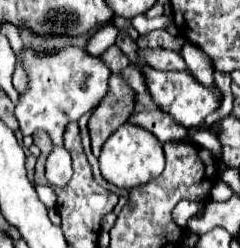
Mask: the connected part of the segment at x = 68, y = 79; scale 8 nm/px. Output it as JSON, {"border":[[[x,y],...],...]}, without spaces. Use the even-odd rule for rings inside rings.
{"border":[[[64,47],[60,53],[38,57],[32,51],[22,51],[24,65],[30,77],[30,89],[16,105],[16,119],[22,133],[46,129],[52,137],[54,149],[62,149],[62,133],[70,121],[78,121],[84,113],[96,107],[108,91],[110,71],[102,59],[88,55],[78,47]]]}

